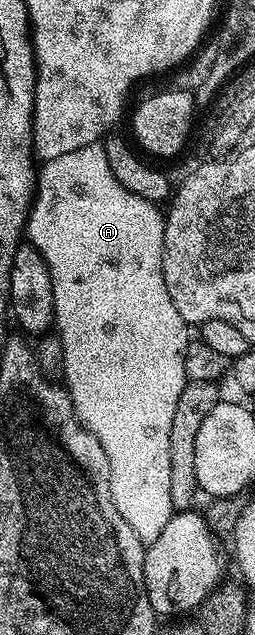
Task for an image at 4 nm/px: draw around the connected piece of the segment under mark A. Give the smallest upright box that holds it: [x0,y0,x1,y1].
[27,142,191,545]

